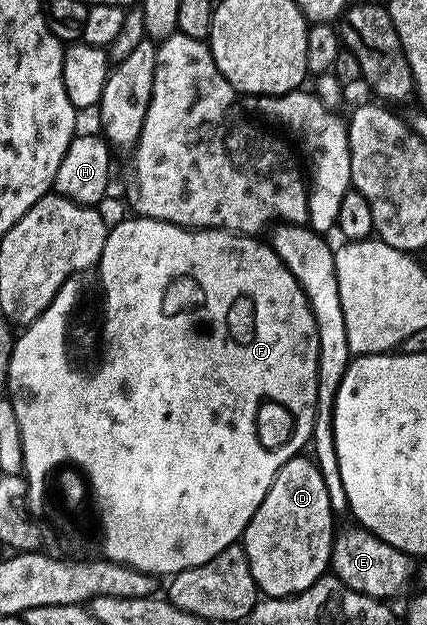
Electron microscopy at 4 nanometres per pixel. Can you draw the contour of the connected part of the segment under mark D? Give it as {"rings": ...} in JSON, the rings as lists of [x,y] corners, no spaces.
{"rings":[[[300,455],[289,459],[277,471],[261,507],[249,519],[241,538],[245,555],[249,559],[249,571],[253,571],[255,586],[263,597],[292,597],[317,583],[328,572],[331,564],[331,548],[337,532],[337,515],[329,499],[329,487],[310,456]]]}

